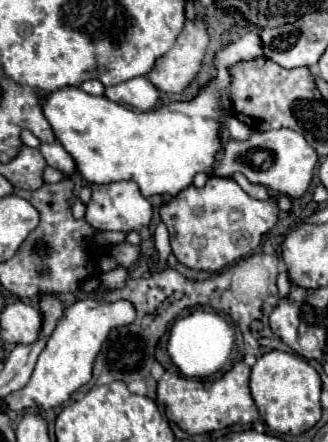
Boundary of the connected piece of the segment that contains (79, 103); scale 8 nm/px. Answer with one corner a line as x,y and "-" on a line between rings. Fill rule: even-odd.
248,32
238,40
224,44
214,54
214,76
188,102
170,102
158,110
136,112
106,96
92,96
80,88
68,86
52,92
44,100
44,116
56,132
58,142
74,158
78,172
90,184
106,184
114,180
134,180
142,196
170,194
176,196
198,172
214,174
216,156
220,152
222,116
232,116
230,104
230,70
238,62
260,58
262,42
256,32

